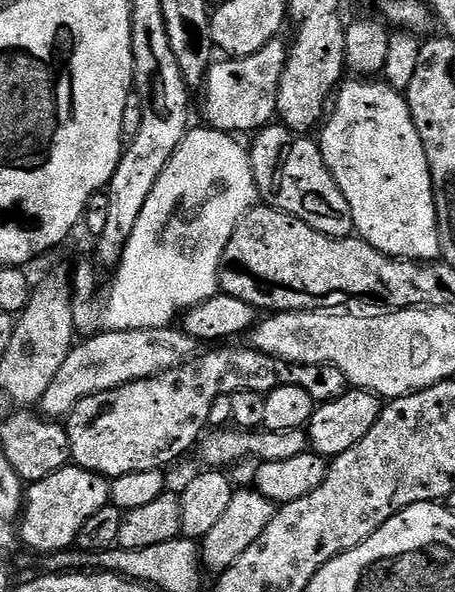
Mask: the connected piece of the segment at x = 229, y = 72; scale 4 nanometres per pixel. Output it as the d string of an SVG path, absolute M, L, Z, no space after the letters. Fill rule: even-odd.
M278 37L273 39L259 53L251 53L240 57L225 57L220 61L214 62L210 66L207 77L203 84L201 95L201 111L205 114L204 122L212 127L214 131L228 131L238 133L237 131L249 131L256 133L263 127L270 126L274 122L277 113L277 90L279 81L283 77L285 62L289 56L289 48L286 40Z

